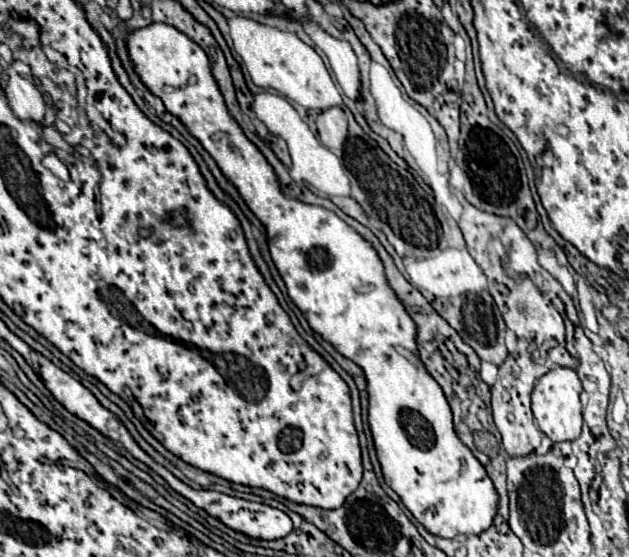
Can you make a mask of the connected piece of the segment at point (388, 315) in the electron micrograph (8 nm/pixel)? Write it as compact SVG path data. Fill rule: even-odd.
M151 24L129 34L129 56L141 82L155 96L159 96L167 112L177 116L187 126L187 130L203 144L203 148L215 158L223 174L237 186L251 212L263 222L269 236L269 250L287 286L287 294L303 312L309 326L317 334L321 334L323 340L333 344L337 352L363 368L369 390L369 426L385 482L403 500L415 520L421 522L433 536L455 538L485 532L497 516L499 494L481 462L457 438L453 430L453 414L449 402L419 358L417 324L389 286L383 260L379 258L373 244L357 234L335 212L323 206L299 202L281 192L281 184L273 166L233 120L223 94L211 74L207 54L189 36L183 36L183 32L171 28L169 24Z

